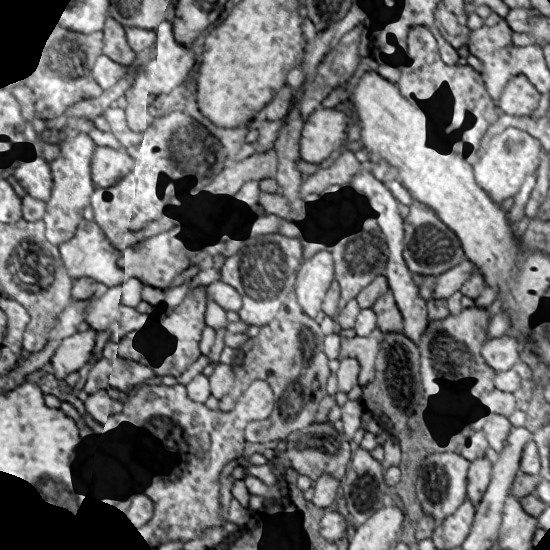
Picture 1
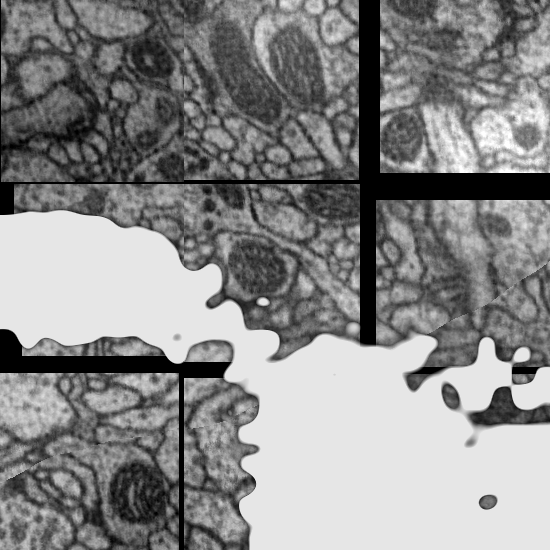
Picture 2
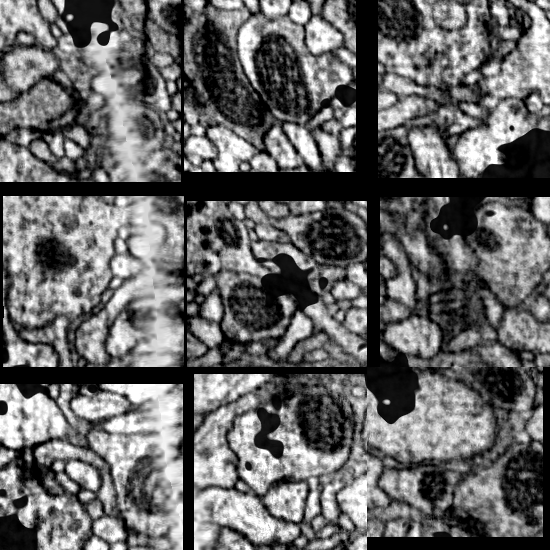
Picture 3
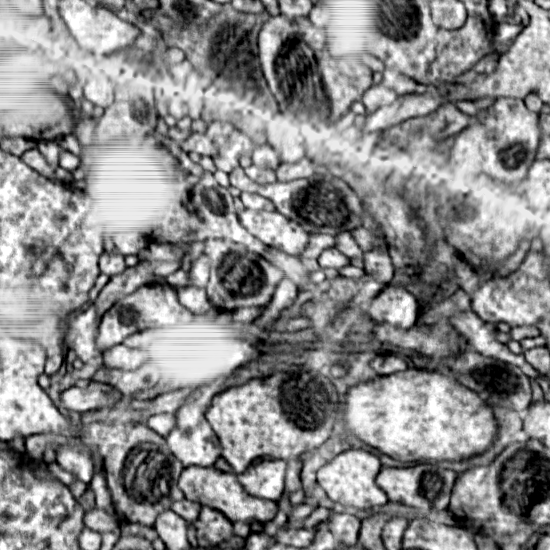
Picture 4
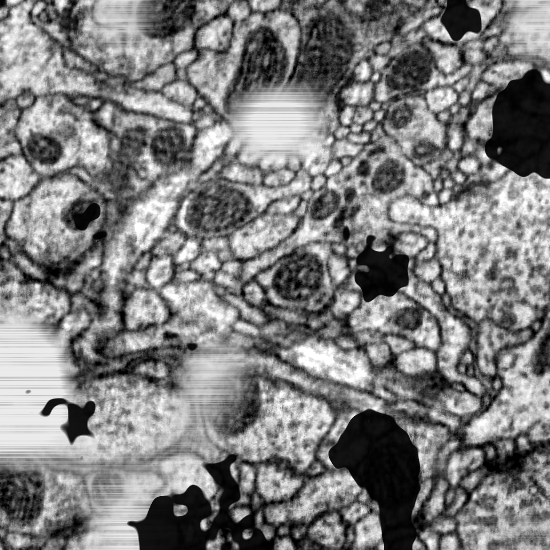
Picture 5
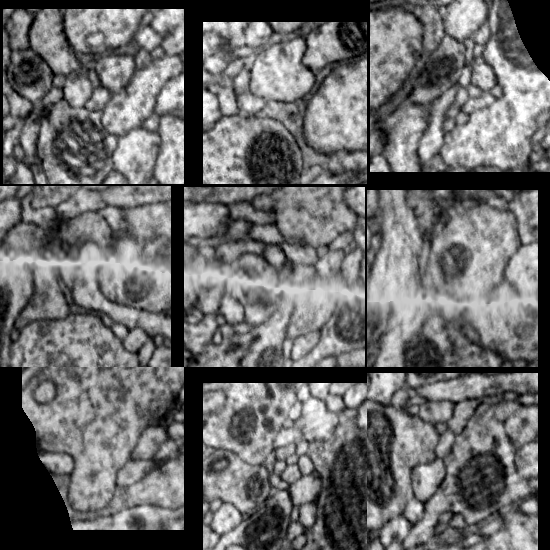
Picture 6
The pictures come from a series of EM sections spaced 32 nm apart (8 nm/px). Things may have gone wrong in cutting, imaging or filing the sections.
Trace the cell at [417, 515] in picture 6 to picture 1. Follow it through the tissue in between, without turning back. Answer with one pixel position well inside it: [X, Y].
[508, 381]

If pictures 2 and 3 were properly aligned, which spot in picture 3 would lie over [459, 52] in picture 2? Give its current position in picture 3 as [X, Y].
[444, 74]

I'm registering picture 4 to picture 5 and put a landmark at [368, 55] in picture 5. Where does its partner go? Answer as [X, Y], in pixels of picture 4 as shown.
[190, 61]

